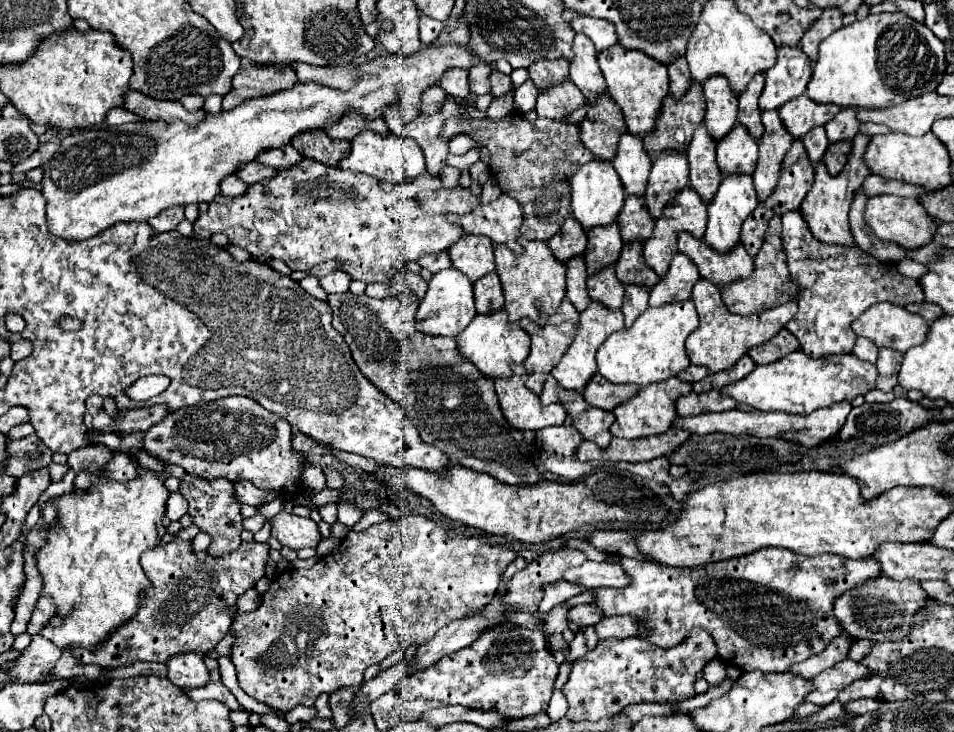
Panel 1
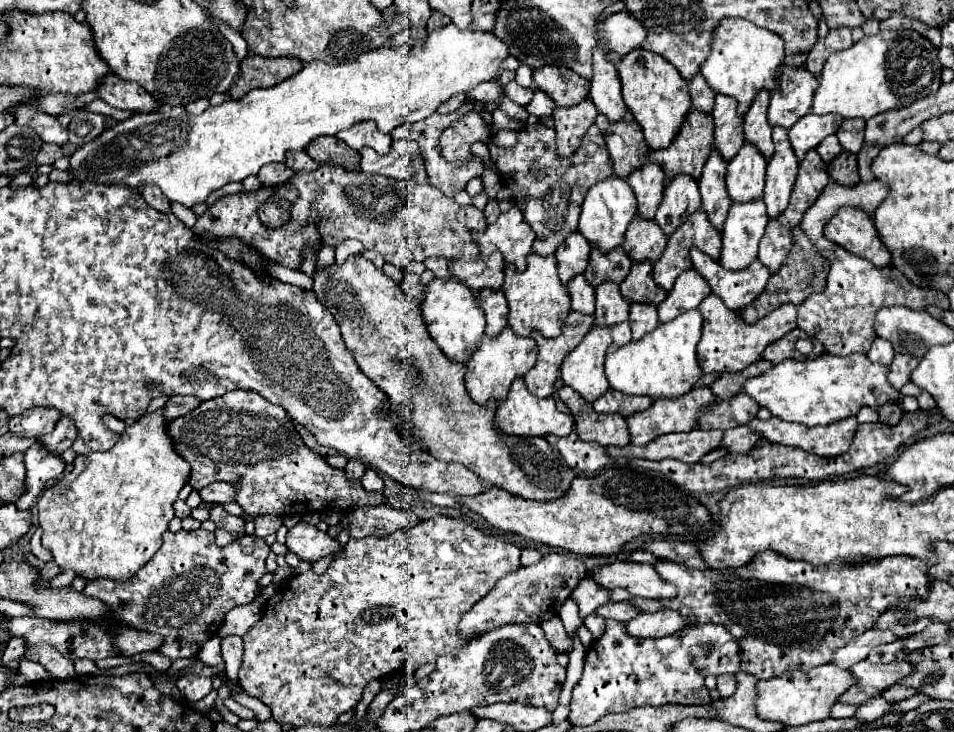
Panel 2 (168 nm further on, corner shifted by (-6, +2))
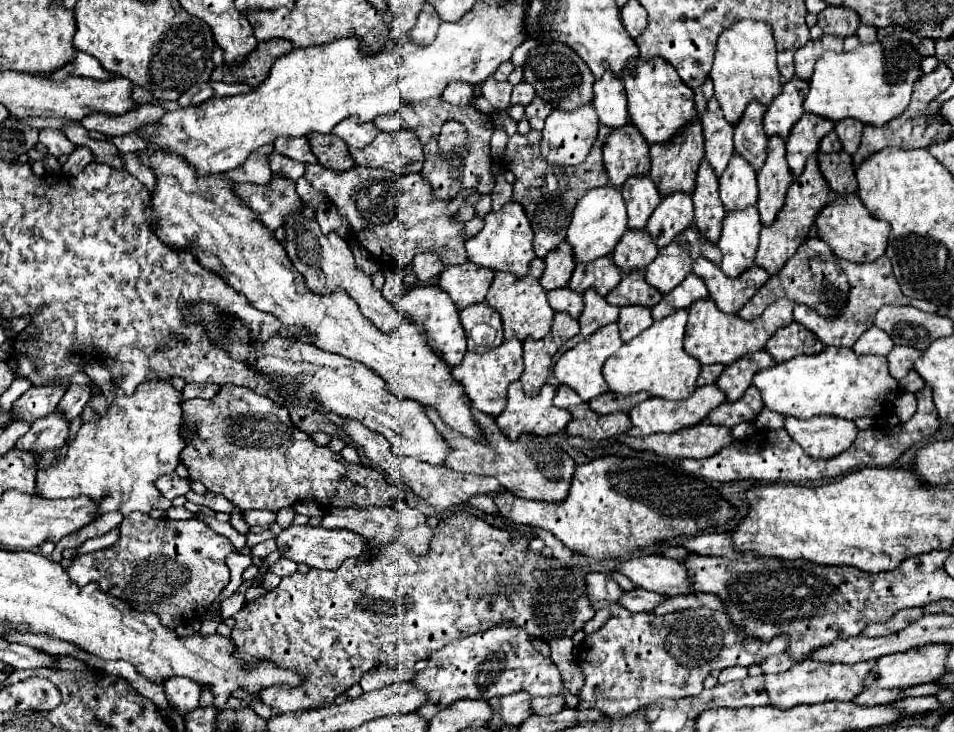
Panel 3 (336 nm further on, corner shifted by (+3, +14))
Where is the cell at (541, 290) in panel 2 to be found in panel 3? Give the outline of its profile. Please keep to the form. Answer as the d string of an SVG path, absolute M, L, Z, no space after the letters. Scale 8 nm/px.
M495 272L493 284L487 292L487 304L499 312L501 322L503 322L503 330L505 330L505 340L525 340L525 338L533 338L533 340L541 340L553 322L555 312L551 310L549 302L547 302L547 292L541 288L539 278L515 278L509 272Z

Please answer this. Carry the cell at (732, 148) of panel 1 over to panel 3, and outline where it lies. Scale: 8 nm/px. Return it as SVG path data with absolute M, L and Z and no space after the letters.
M733 154L725 174L719 178L719 198L727 212L757 204L755 172L739 154Z

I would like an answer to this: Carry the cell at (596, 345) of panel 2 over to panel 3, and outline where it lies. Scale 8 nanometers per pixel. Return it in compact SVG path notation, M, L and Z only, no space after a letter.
M617 324L603 326L601 330L597 330L595 334L591 334L583 342L579 342L575 348L569 348L561 354L561 358L557 360L557 364L553 368L553 376L555 376L557 384L565 384L565 386L573 388L583 398L583 402L589 402L589 400L605 394L609 388L607 388L607 382L601 374L601 368L603 368L605 360L609 356L613 356L621 346L623 346L623 340L619 336Z

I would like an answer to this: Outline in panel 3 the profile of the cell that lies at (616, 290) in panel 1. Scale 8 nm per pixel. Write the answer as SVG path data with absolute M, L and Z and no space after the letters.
M587 290L583 294L583 300L585 300L585 308L579 316L580 332L577 336L574 336L568 340L553 356L553 362L550 370L551 377L553 377L553 367L555 366L557 360L560 358L561 354L569 347L572 348L577 343L581 342L583 338L587 338L589 334L597 332L599 328L607 326L607 324L613 324L617 322L619 318L619 310L611 304L605 302L603 296L599 296L595 290Z

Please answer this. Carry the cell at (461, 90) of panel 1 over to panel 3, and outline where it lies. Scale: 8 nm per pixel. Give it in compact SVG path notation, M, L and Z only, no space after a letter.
M487 78L481 84L481 94L491 102L491 106L499 112L505 110L509 106L509 98L511 98L511 82L497 82L493 78Z

